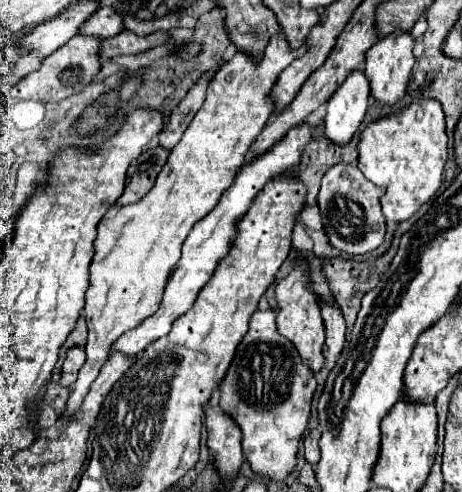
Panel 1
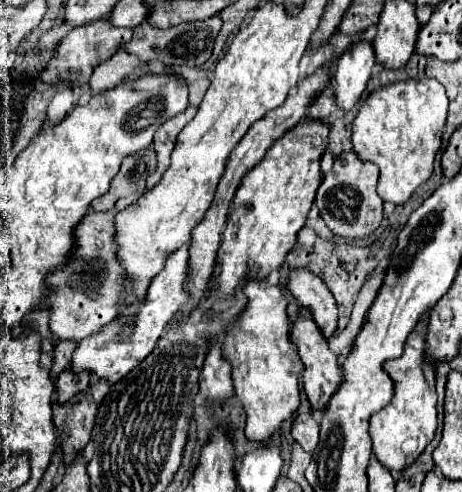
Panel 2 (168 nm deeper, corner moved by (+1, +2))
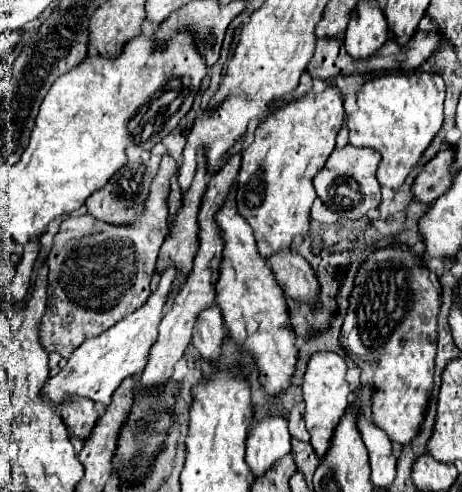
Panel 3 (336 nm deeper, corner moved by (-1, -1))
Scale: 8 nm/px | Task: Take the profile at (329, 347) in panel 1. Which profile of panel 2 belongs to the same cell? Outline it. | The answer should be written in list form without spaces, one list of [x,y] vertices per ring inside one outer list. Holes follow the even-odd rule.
[[[298,267],[288,273],[286,289],[304,309],[310,311],[322,335],[326,339],[332,337],[336,331],[338,309],[336,309],[336,299],[332,297],[330,289],[326,289],[324,281],[318,275],[314,275],[310,269]]]

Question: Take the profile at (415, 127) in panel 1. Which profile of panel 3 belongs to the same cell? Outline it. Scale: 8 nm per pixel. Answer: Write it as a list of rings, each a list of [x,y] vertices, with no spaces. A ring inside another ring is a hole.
[[[432,72],[388,74],[368,80],[358,92],[358,106],[348,118],[350,144],[356,148],[374,148],[380,152],[382,162],[378,182],[386,188],[398,190],[408,174],[418,166],[424,150],[430,146],[444,122],[444,96],[446,84]]]

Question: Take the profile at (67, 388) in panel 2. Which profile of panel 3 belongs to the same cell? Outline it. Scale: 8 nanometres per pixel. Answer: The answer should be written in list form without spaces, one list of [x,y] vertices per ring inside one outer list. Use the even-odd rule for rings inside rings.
[[[72,398],[70,402],[60,404],[58,408],[64,424],[74,436],[86,438],[98,420],[98,414],[94,412],[94,402],[88,398]]]

